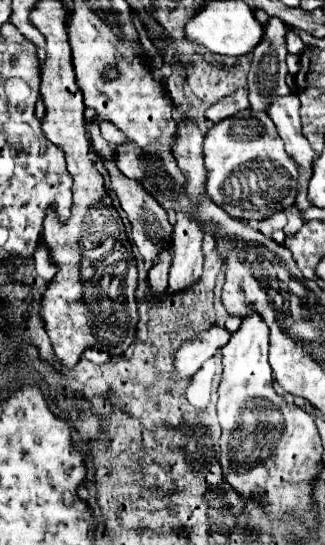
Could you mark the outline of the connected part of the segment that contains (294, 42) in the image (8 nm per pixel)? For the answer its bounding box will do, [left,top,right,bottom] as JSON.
[287,30,305,56]

